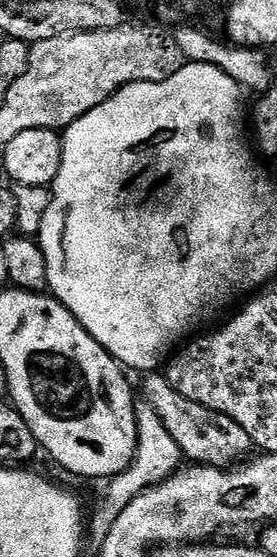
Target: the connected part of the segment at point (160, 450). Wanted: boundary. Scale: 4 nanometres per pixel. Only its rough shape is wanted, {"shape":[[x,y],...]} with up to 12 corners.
{"shape":[[135,402],[138,448],[109,480],[105,521],[184,463],[156,409]]}

